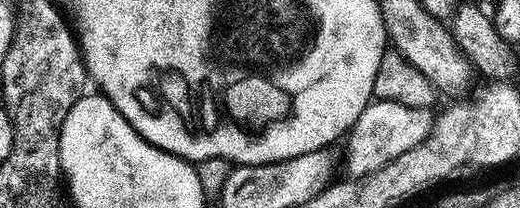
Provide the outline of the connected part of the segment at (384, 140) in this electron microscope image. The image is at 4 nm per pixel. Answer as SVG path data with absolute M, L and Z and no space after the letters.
M372 101L361 112L349 131L351 138L351 152L347 158L346 173L351 176L368 174L371 170L389 164L401 152L409 152L415 145L420 145L430 136L433 127L433 114L431 110L409 108L405 104L396 102Z

